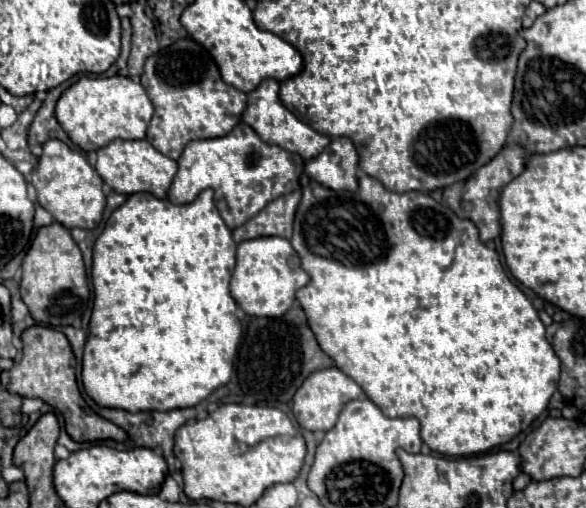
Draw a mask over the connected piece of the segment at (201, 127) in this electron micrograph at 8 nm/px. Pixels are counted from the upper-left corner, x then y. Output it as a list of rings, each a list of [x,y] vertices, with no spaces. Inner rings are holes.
[[[180,39],[148,57],[144,63],[142,87],[146,91],[150,87],[150,101],[154,105],[154,117],[146,131],[146,139],[170,159],[178,159],[186,143],[194,139],[228,135],[240,123],[240,115],[246,107],[246,95],[222,83],[210,53],[192,39]]]

